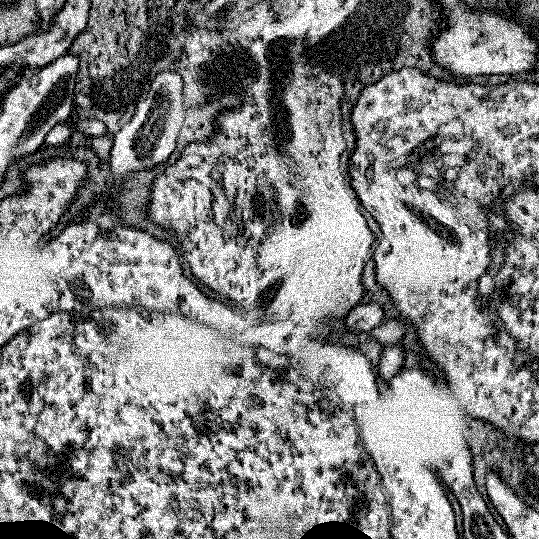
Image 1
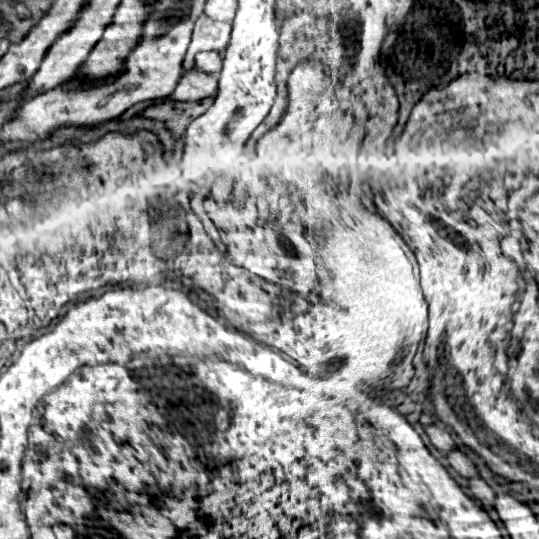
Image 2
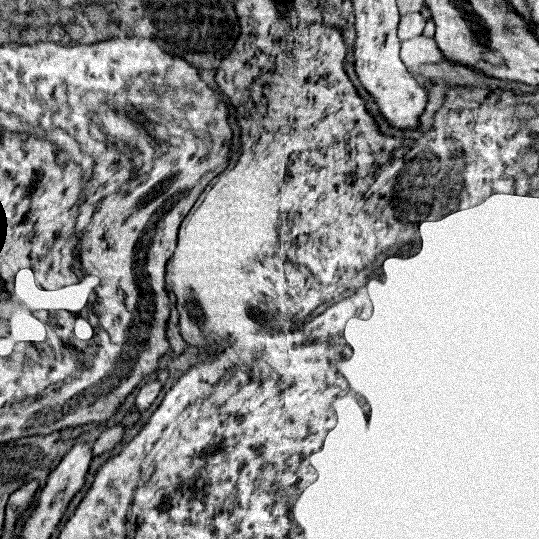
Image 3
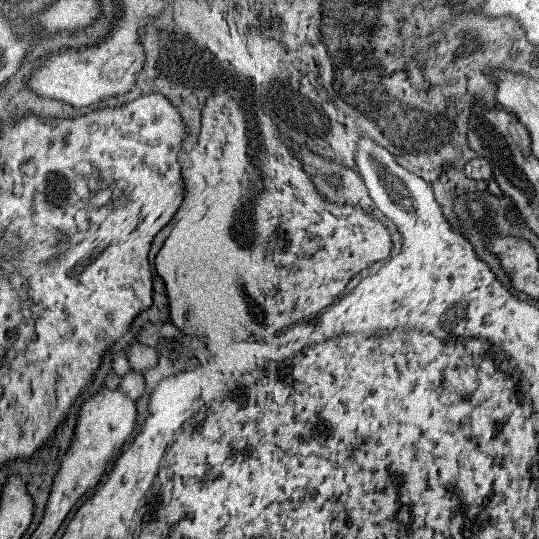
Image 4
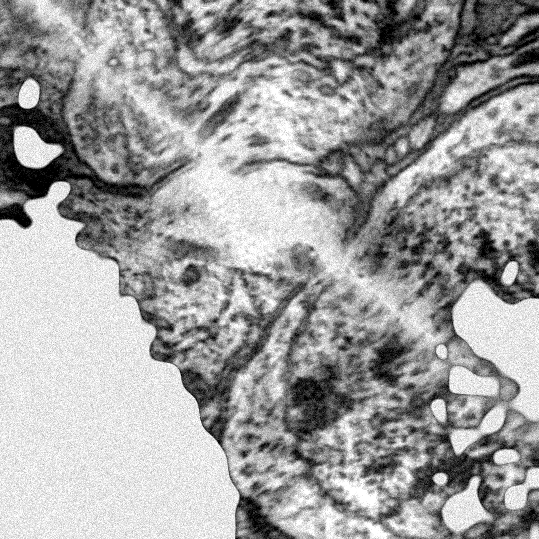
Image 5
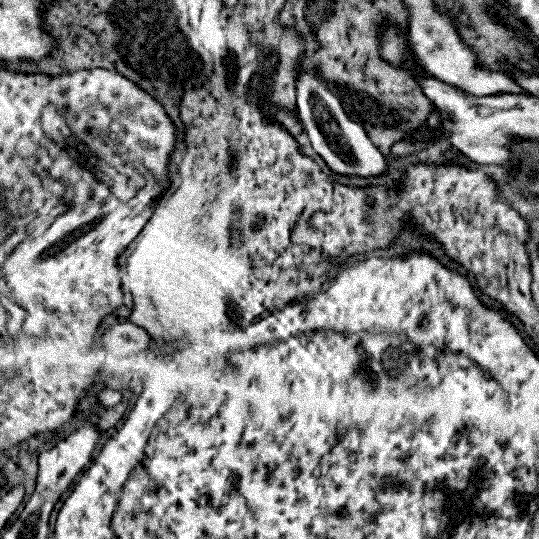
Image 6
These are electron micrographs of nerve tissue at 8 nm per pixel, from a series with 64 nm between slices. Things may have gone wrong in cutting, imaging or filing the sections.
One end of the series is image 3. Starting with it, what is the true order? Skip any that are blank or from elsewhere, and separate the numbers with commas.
3, 2, 5, 6, 1, 4

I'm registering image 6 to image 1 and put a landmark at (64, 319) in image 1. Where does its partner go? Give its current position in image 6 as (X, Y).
(442, 357)

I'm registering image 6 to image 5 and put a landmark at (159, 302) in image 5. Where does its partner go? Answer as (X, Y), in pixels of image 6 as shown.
(290, 182)

